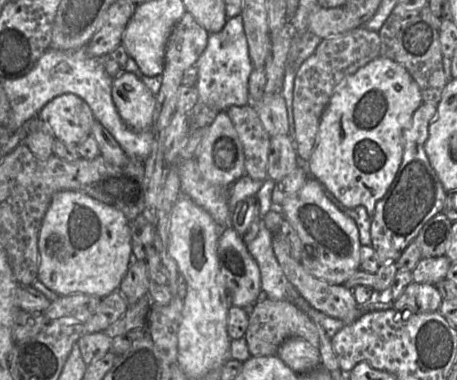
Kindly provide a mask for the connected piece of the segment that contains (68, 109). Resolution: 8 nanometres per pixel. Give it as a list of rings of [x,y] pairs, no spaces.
[[[73,93],[54,97],[41,108],[37,117],[55,139],[72,144],[92,134],[95,120],[87,102]]]

